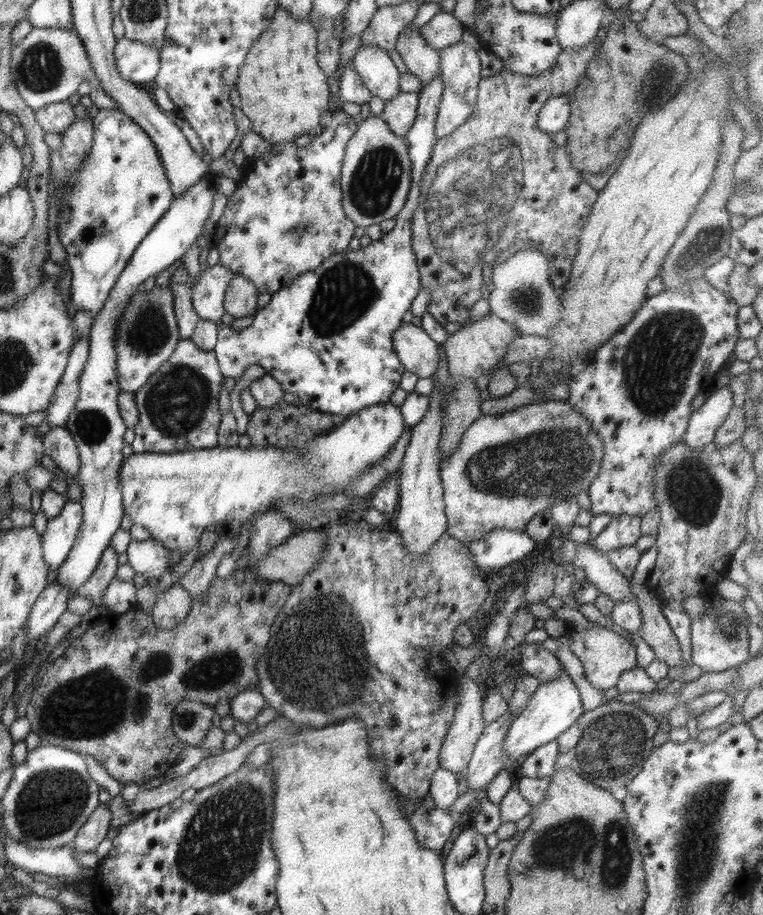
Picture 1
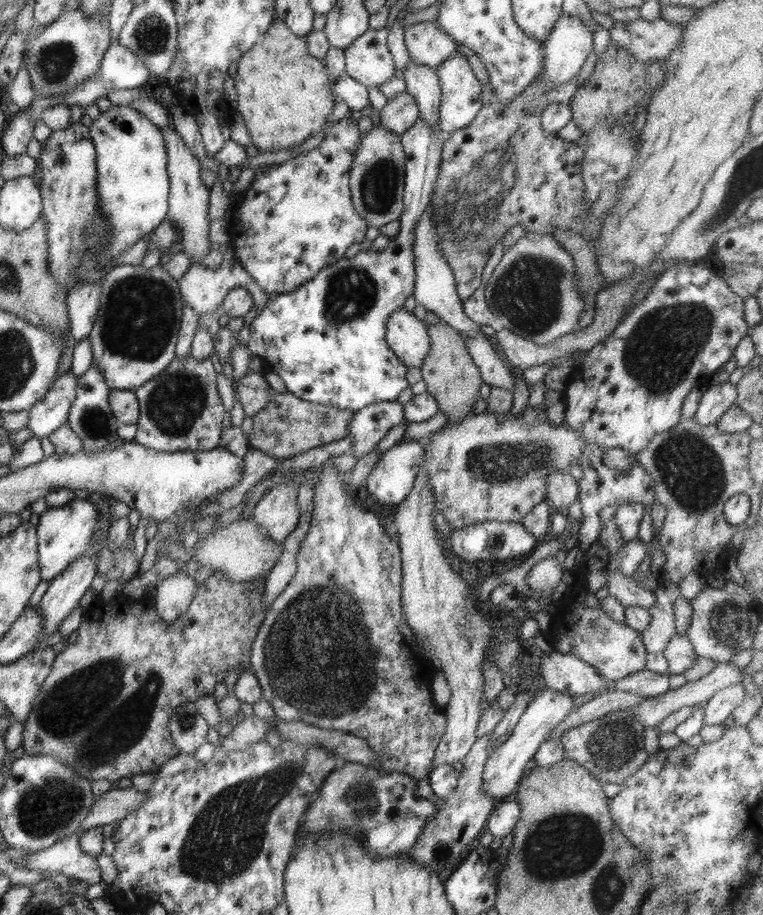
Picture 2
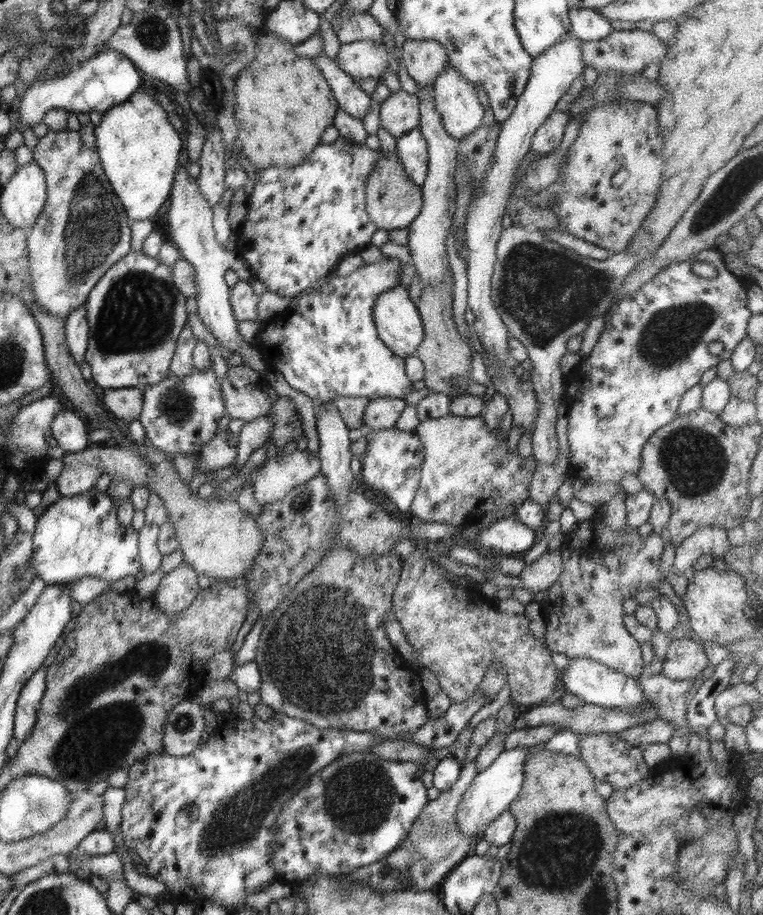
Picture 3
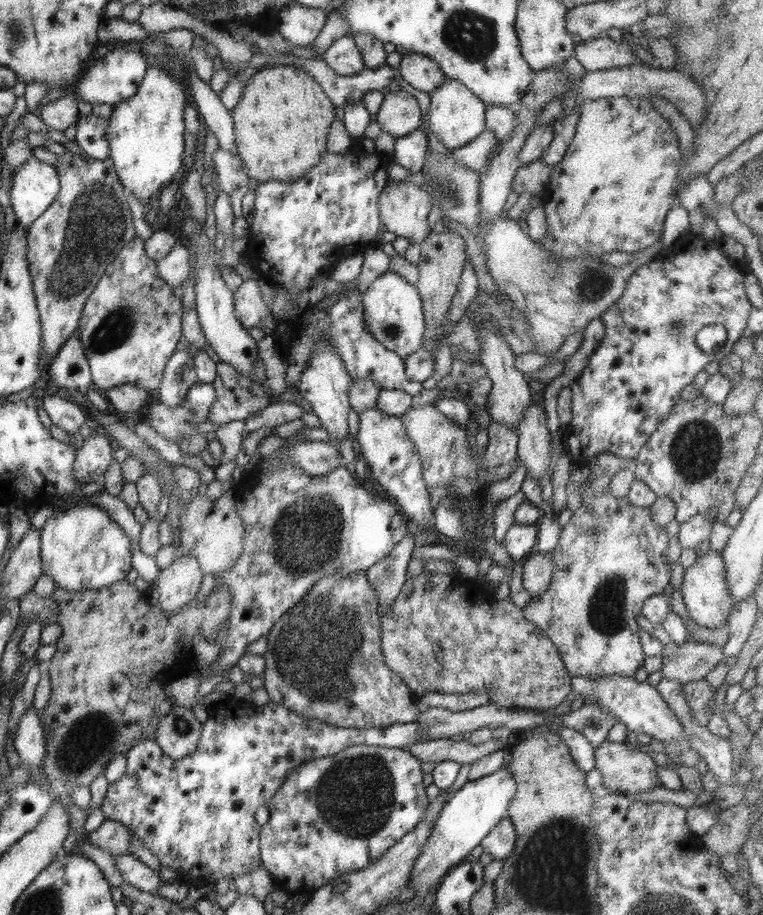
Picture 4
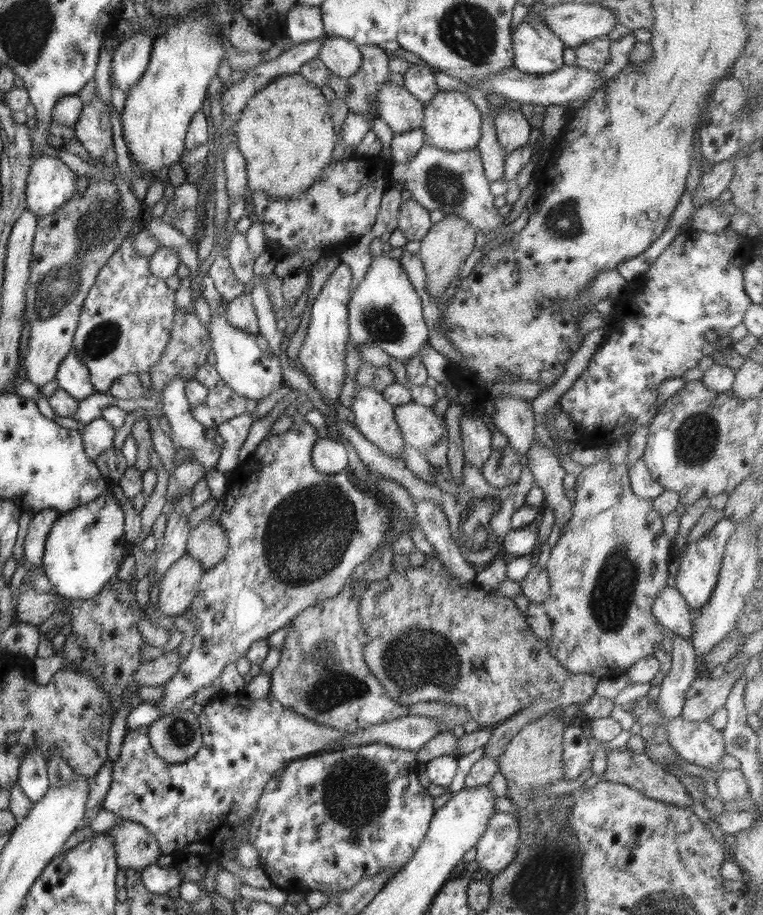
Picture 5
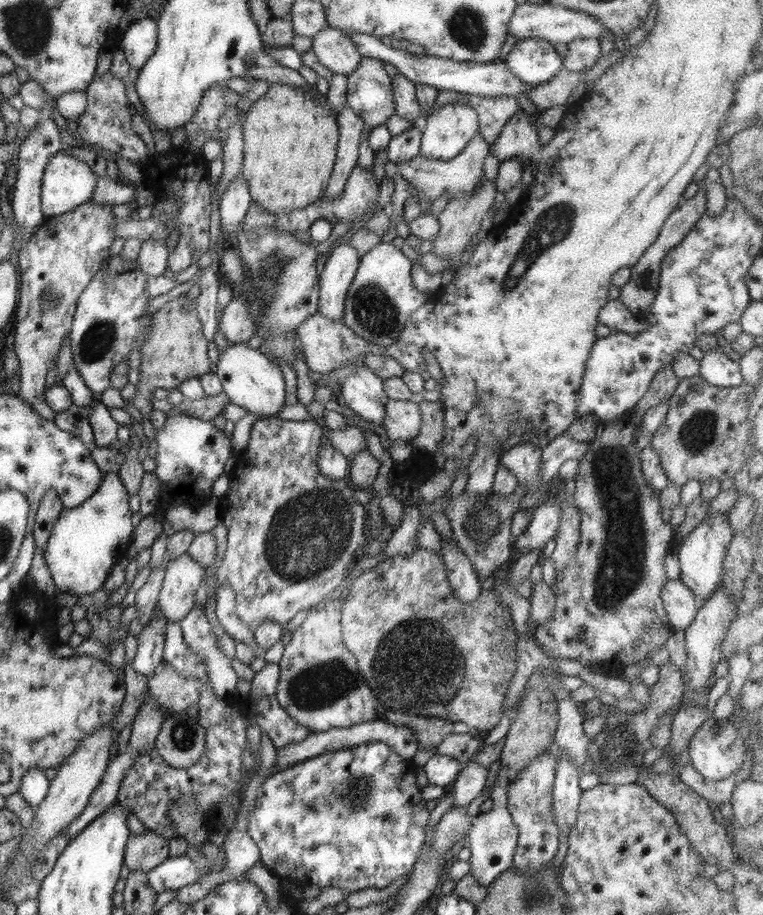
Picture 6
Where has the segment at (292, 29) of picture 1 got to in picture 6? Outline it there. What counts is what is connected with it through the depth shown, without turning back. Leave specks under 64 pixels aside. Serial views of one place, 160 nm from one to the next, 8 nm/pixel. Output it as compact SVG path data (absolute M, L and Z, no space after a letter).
M270 84L266 94L245 113L242 122L242 176L254 202L277 215L304 208L323 196L336 162L339 127L337 120L312 98L308 90L286 84Z

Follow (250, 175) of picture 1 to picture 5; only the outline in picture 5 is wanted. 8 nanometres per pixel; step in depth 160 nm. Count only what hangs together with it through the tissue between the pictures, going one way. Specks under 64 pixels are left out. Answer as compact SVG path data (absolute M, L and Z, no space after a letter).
M355 158L343 161L330 161L322 170L318 180L312 184L310 190L290 199L275 199L262 192L251 194L256 220L262 223L262 230L267 238L267 251L273 262L281 258L292 256L302 250L324 249L327 247L342 247L347 243L357 243L360 237L368 235L374 226L381 198L386 191L386 181L391 164L384 158Z

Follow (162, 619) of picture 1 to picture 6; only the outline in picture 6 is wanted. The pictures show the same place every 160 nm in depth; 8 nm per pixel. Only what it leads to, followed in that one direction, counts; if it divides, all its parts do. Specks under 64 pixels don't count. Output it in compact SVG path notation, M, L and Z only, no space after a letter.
M186 553L167 563L157 608L168 621L181 621L196 605L196 592L205 573L206 569Z

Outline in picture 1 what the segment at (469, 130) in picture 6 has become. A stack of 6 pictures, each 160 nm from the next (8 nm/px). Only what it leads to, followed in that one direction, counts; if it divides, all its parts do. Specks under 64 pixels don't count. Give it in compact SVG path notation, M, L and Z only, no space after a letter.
M463 40L454 46L444 48L439 52L439 76L442 78L444 91L442 91L442 101L440 101L436 118L435 135L438 139L448 136L462 124L465 124L474 112L479 84L482 80L481 60L478 52Z

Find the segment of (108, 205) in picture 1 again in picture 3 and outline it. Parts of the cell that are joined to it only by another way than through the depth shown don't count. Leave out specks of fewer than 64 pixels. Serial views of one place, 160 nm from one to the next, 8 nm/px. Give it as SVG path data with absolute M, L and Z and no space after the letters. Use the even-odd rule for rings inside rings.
M140 86L140 89L126 100L126 103L118 104L102 113L102 120L98 126L95 126L94 131L95 149L101 158L102 168L110 181L112 191L127 211L130 222L146 220L146 218L155 221L159 217L160 208L162 204L166 204L172 191L178 165L180 165L180 153L182 146L184 147L184 134L174 129L168 113L158 105L153 93L155 91L150 88L146 90L144 86ZM76 307L65 320L65 335L68 350L74 357L78 366L85 360L85 352L89 343L88 320L86 320L86 307Z

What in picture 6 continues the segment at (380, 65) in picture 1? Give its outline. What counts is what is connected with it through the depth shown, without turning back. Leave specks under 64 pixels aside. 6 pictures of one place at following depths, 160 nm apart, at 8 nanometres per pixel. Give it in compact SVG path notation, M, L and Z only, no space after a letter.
M327 27L320 31L313 39L311 51L333 74L348 76L358 69L363 59L350 37L337 28Z

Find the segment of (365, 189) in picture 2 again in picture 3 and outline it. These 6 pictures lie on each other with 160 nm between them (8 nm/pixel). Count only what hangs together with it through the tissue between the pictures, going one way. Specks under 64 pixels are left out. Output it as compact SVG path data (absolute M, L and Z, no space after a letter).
M396 150L390 155L381 151L374 170L366 178L366 212L371 221L382 230L406 229L413 223L422 208L422 188L406 175Z

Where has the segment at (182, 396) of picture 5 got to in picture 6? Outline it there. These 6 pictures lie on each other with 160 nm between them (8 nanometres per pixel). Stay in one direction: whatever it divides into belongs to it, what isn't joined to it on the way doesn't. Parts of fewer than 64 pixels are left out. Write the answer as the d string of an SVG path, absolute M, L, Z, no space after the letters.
M178 409L167 412L166 422L157 433L154 474L162 484L162 490L155 514L160 517L161 509L180 504L199 510L209 502L212 483L224 474L226 461L234 455L231 440L224 435L224 430L213 425L213 421L195 419Z

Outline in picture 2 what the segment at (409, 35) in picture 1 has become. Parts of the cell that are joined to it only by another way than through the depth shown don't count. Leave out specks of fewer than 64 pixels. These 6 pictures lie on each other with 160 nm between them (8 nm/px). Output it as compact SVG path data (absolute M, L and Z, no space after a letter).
M411 59L404 70L403 80L406 84L405 92L414 96L416 100L420 118L432 127L438 138L444 142L450 133L444 133L439 127L441 86L436 70L430 66L422 66Z

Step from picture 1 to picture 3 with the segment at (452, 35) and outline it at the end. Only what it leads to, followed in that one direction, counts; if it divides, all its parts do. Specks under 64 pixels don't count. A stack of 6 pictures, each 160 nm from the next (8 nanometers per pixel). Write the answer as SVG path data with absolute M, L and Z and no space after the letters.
M406 40L402 50L402 66L417 85L432 86L449 67L446 50L434 40Z

